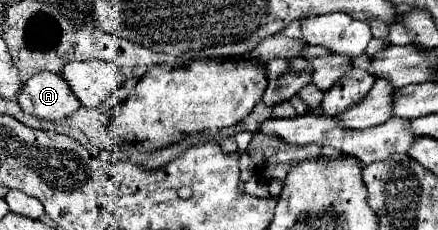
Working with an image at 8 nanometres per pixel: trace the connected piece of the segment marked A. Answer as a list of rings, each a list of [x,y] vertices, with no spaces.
[[[37,73],[19,91],[19,105],[25,113],[37,115],[39,119],[59,121],[79,109],[79,101],[69,91],[71,87],[59,73]]]

